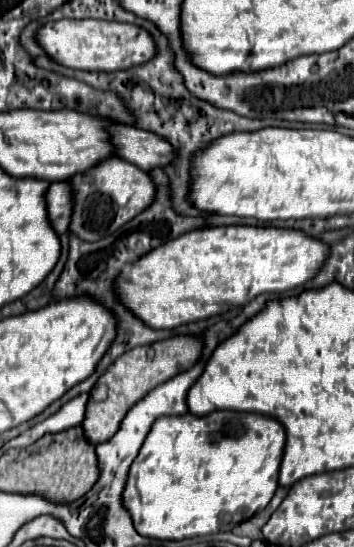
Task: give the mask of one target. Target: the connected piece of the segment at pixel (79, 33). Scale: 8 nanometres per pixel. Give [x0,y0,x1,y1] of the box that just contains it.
[37,20,157,72]

